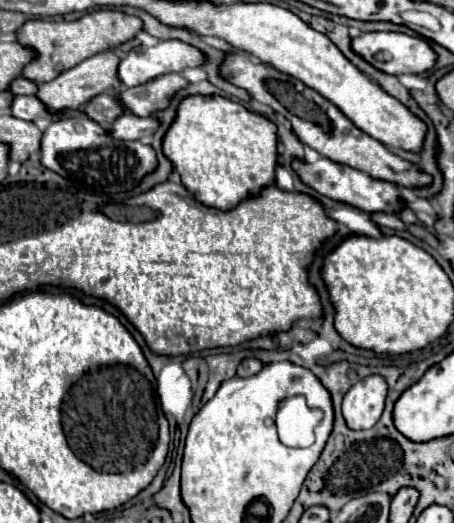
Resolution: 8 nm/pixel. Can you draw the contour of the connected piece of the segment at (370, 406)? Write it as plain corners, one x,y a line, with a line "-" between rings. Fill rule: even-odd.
369,375
357,381
345,393
341,403
341,411
343,411
347,427
355,431
371,429
383,413
385,395
387,395
387,385
383,377

